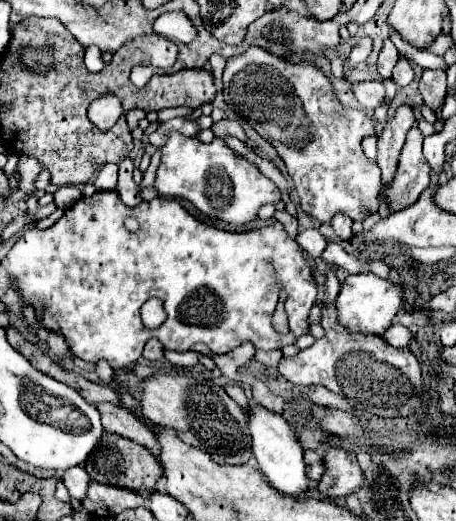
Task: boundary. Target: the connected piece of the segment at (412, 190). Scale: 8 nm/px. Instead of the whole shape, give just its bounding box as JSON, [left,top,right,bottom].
[385,127,431,211]

